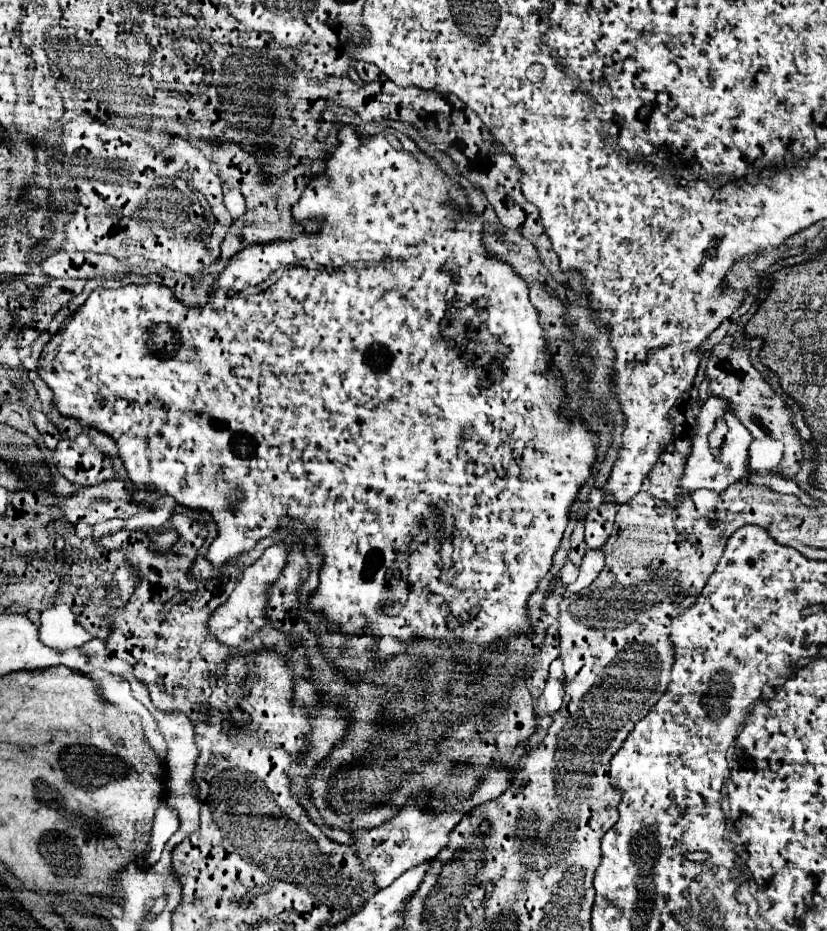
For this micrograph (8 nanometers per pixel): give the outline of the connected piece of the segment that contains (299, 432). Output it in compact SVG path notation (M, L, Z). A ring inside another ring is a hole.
M344 126L344 128L338 132L338 140L340 140L340 144L338 144L336 148L332 148L330 156L326 158L326 176L314 178L314 180L306 186L306 190L304 190L300 202L294 206L294 218L296 218L296 220L302 222L302 220L306 220L306 218L320 218L320 220L324 222L324 230L320 230L320 234L300 236L287 241L275 241L272 244L266 244L264 246L258 244L252 246L248 245L244 248L242 254L238 254L238 256L234 256L234 258L230 260L228 268L226 268L226 270L220 274L220 278L218 278L218 280L232 280L232 292L234 292L230 298L226 298L226 304L224 304L220 310L216 310L216 308L212 306L212 302L210 302L208 306L204 306L202 310L186 308L186 306L182 306L182 304L174 298L174 294L172 294L170 288L160 286L160 284L146 284L146 286L128 284L128 286L118 288L118 290L96 288L96 290L88 296L86 304L72 316L72 322L68 322L68 324L64 326L64 330L60 330L60 332L44 346L42 362L40 362L38 372L40 372L42 380L52 388L56 408L60 410L62 416L72 416L72 418L76 418L76 420L82 422L82 424L96 426L98 430L102 430L104 434L108 434L108 436L112 436L112 438L116 440L118 450L120 450L120 460L124 462L124 466L126 466L126 470L128 470L128 476L130 476L130 480L134 482L134 486L152 484L152 486L156 486L158 496L168 494L168 496L176 498L178 504L184 504L184 506L196 508L196 510L202 508L202 510L208 510L208 512L214 516L214 520L216 520L216 524L218 524L218 538L212 542L212 548L208 550L208 556L206 556L206 558L208 558L208 562L210 562L215 569L220 569L220 566L222 566L226 560L230 560L232 556L252 550L260 538L268 536L272 530L278 528L278 524L280 524L282 518L298 518L298 520L302 520L302 522L306 522L306 524L310 524L310 526L316 526L318 548L320 548L320 554L322 554L322 558L324 558L324 564L322 564L322 570L320 570L320 586L318 586L316 594L310 596L310 606L312 606L314 610L326 612L328 618L332 618L332 622L336 622L336 626L342 626L344 630L350 630L350 634L352 634L352 630L356 630L356 628L360 628L360 626L372 626L372 630L374 630L376 638L378 638L378 648L380 648L380 656L382 656L382 658L388 658L388 654L396 654L396 650L404 650L404 642L406 642L412 634L436 634L436 636L460 634L462 638L476 638L476 642L488 642L488 646L490 646L492 642L496 642L496 640L508 640L508 638L512 638L512 636L516 636L516 634L526 634L526 636L530 636L526 600L528 600L528 596L538 588L538 582L542 580L542 576L550 572L552 556L554 556L554 552L558 550L560 540L562 540L562 534L564 534L564 528L566 528L566 524L568 524L568 508L574 504L576 494L580 492L580 486L590 478L590 470L592 470L592 464L594 464L594 458L596 458L598 436L592 434L592 432L588 430L588 426L586 426L582 420L578 420L578 418L566 420L562 414L558 414L556 406L562 402L562 388L560 388L560 386L550 386L550 382L548 382L550 358L552 358L552 356L546 352L544 338L542 338L542 326L538 324L536 308L530 304L530 298L528 298L528 286L524 286L524 282L520 282L520 278L516 278L516 272L512 272L510 266L504 264L504 262L502 262L502 266L506 266L506 276L494 276L494 270L492 270L494 262L490 262L492 256L486 254L486 250L484 250L484 246L482 246L482 238L472 238L472 246L474 246L472 252L456 252L456 254L454 254L454 264L458 266L458 272L456 272L456 282L454 282L456 296L454 296L454 300L452 300L452 306L454 306L454 308L464 308L464 306L468 306L468 304L474 304L474 302L476 302L478 298L482 298L482 296L492 296L492 294L496 296L496 292L504 292L504 286L506 286L506 294L504 294L502 298L490 298L490 306L488 306L486 310L478 310L478 314L476 314L476 318L474 318L474 324L486 322L488 332L490 332L492 336L497 337L500 344L504 344L504 346L510 350L510 352L504 354L504 356L496 356L496 362L490 366L490 374L496 374L496 382L488 388L488 392L486 392L486 390L480 390L480 378L486 376L486 370L480 368L480 366L468 368L468 366L464 364L462 350L456 348L456 344L464 344L464 340L448 342L448 340L444 340L444 338L440 336L438 324L446 318L444 294L446 294L446 288L448 288L450 282L452 282L452 274L450 274L450 266L448 266L448 254L452 254L452 248L454 248L454 246L452 246L452 244L454 244L454 242L452 242L452 234L454 234L454 230L458 230L458 222L466 222L466 216L464 216L464 210L466 210L466 196L464 196L462 188L458 188L458 184L454 184L442 170L438 170L436 162L432 162L426 154L422 154L422 152L416 148L416 144L414 144L406 134L400 134L398 138L394 138L394 136L386 136L386 138L380 138L380 136L362 138L362 136L358 136L358 134L354 132L352 126ZM372 400L382 400L382 402L380 402L380 406L376 406L374 410L364 408L364 402L372 402ZM236 490L240 490L240 492L244 494L244 500L240 500L240 502L236 504L236 512L232 514L232 512L230 512L230 500L228 500L228 496L234 494ZM432 512L438 512L444 522L450 522L450 518L456 518L456 528L454 528L452 532L448 532L446 528L440 528L440 532L444 532L446 536L452 536L452 544L454 544L454 554L452 554L454 564L452 564L452 568L448 570L448 578L452 580L452 586L448 586L448 590L446 590L446 594L444 594L444 604L416 604L416 614L414 614L414 616L404 616L404 614L400 616L400 612L394 612L394 610L390 608L390 604L392 604L392 592L390 592L390 586L386 584L386 574L388 574L388 568L392 566L392 562L394 562L394 558L396 558L396 552L408 550L408 546L414 542L412 538L422 530L422 526L418 524L416 516L420 516L420 514L432 514ZM516 612L520 612L520 622L516 622L516 618L514 618ZM418 622L424 622L424 630L418 630Z

